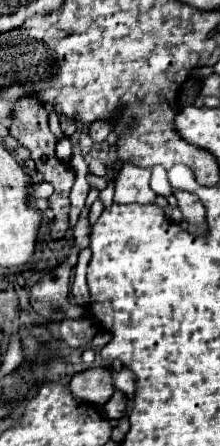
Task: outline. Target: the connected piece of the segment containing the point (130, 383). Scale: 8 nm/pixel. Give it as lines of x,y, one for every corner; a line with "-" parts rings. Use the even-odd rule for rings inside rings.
121,369
115,375
115,387
131,399
133,393
135,393
135,377
133,377
133,373
129,373
129,369

